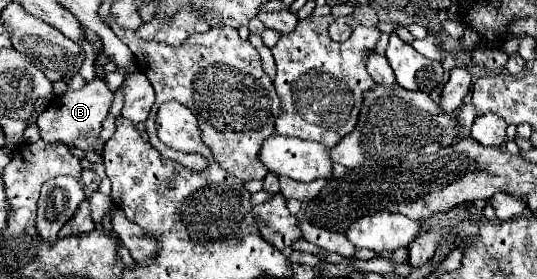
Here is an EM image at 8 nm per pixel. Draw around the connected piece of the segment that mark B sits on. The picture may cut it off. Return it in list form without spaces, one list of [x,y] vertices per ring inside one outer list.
[[[95,77],[79,91],[67,91],[63,95],[57,95],[49,101],[47,111],[37,119],[37,125],[41,129],[41,139],[47,143],[65,143],[79,147],[83,151],[95,149],[99,141],[101,123],[109,113],[109,107],[113,103],[113,91],[109,89],[105,77]]]

